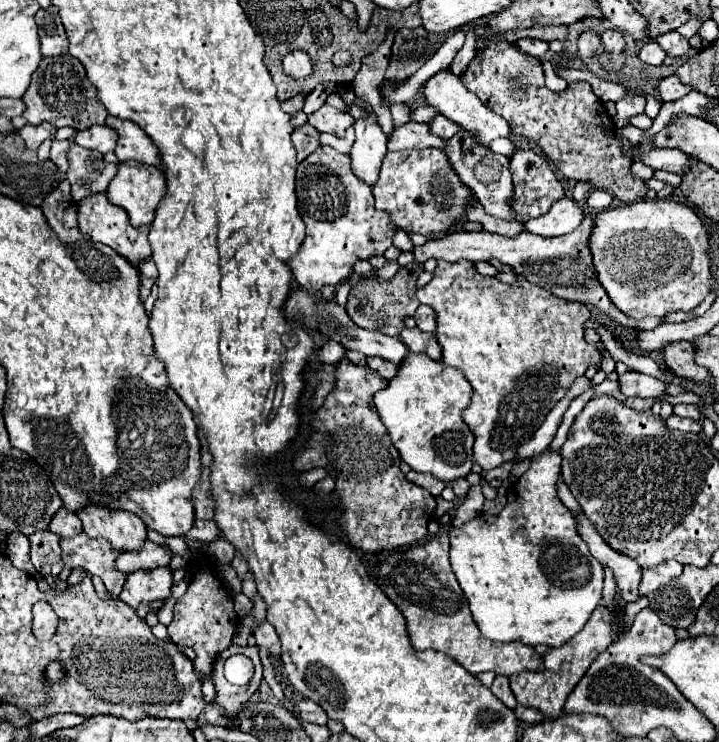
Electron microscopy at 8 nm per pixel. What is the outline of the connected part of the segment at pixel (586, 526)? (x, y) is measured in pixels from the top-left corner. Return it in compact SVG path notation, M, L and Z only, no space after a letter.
M580 511L576 515L576 529L580 533L580 537L588 543L592 557L596 557L600 561L602 567L612 569L614 573L614 581L620 589L620 597L626 603L634 603L640 599L640 579L642 579L642 569L634 559L628 559L622 553L616 553L596 531L596 527L586 519L586 515Z

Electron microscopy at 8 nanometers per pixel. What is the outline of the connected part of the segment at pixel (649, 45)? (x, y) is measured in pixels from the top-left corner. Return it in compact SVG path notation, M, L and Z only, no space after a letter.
M646 41L638 53L640 61L644 61L646 65L662 65L664 57L666 57L666 51L658 45L658 43L652 43L652 41Z

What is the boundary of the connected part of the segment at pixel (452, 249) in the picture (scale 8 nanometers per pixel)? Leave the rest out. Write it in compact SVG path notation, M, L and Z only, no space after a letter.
M590 215L584 217L584 221L580 223L580 227L568 235L562 237L538 237L532 235L528 231L520 233L514 239L502 237L502 235L494 235L488 231L478 231L478 233L468 233L468 231L454 231L448 233L440 239L428 239L424 245L414 247L414 259L418 263L424 263L426 259L434 257L434 259L442 259L442 261L460 261L460 259L468 259L468 261L488 261L490 257L500 259L504 265L510 265L514 269L514 273L524 275L526 281L548 289L552 295L560 297L560 299L568 299L568 301L578 301L590 307L596 307L600 313L604 313L608 319L612 319L616 325L626 328L637 328L639 330L652 330L663 321L659 317L649 316L644 319L632 319L628 315L624 315L618 307L614 307L614 303L608 299L604 287L600 285L598 277L596 277L596 269L592 263L592 253L590 253L590 233L594 227L594 219Z

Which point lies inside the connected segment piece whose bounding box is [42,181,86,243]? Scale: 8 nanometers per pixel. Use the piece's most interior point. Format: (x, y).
(62, 214)

